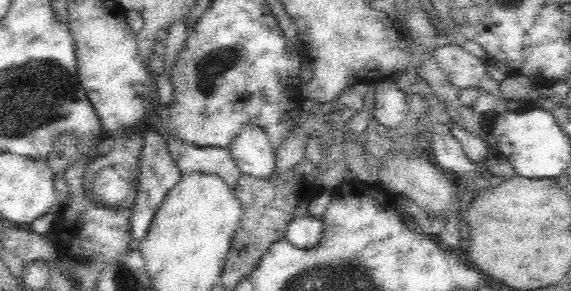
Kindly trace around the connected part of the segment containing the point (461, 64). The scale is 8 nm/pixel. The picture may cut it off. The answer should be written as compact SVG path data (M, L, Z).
M456 42L436 47L433 54L436 65L446 74L447 80L461 90L479 88L488 74L489 60L473 56Z

